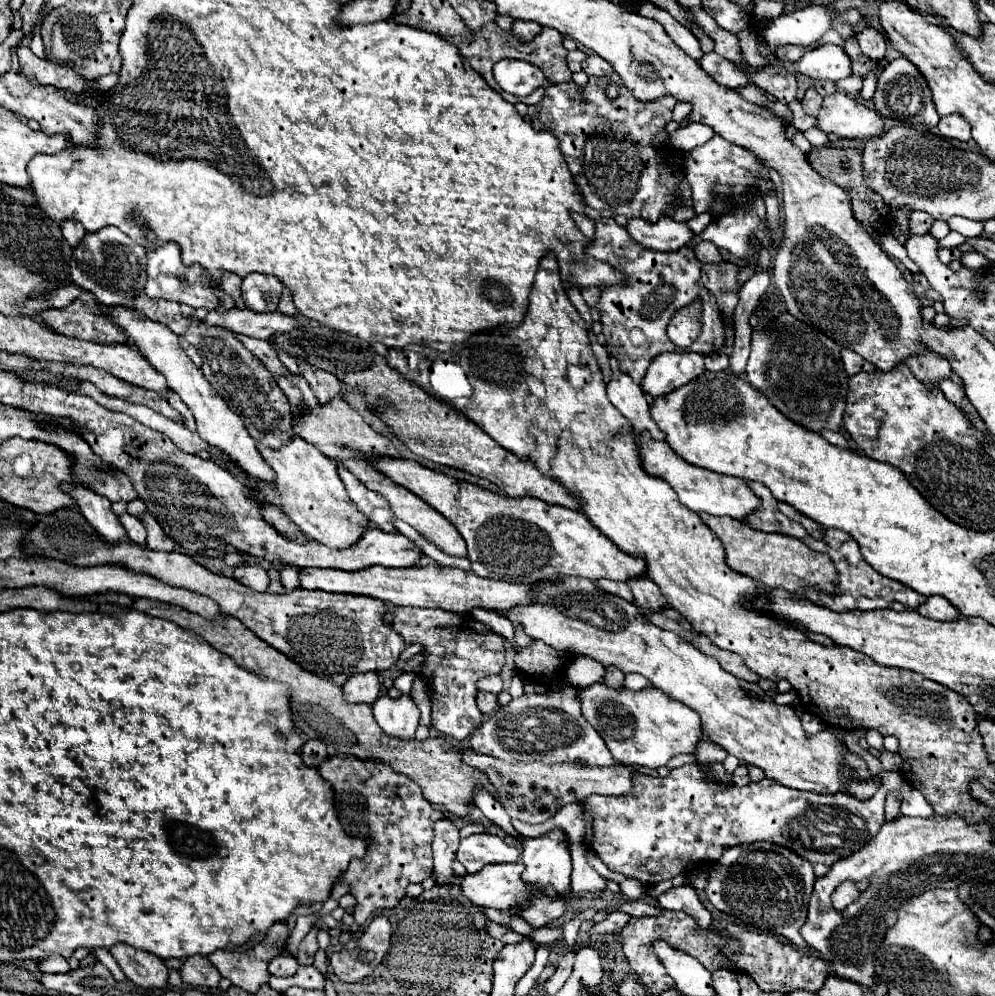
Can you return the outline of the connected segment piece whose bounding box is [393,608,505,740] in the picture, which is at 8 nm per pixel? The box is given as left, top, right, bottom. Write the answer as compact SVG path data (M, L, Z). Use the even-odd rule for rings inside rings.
M395 608L393 628L407 640L409 644L417 642L423 646L423 654L427 654L427 662L421 670L421 676L427 680L433 704L433 726L451 736L455 740L467 740L475 728L483 722L483 714L479 712L475 698L477 698L477 680L483 676L493 676L501 672L505 660L505 638L495 634L485 624L473 620L469 614L451 614L443 610L427 610L427 608Z

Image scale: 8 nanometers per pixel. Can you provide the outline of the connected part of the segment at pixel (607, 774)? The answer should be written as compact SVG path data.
M461 748L463 760L487 774L489 782L495 786L501 806L511 818L519 818L523 822L545 822L549 820L561 806L585 800L591 794L627 794L631 790L633 770L627 766L609 766L609 768L587 768L581 764L543 764L543 762L527 762L527 764L507 764L499 758L475 754L471 748Z

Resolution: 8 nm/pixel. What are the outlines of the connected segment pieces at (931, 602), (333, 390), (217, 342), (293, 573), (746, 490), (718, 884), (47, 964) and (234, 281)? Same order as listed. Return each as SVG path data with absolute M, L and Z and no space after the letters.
M929 596L925 604L921 604L917 608L917 612L921 612L927 618L933 620L941 620L941 622L951 622L951 620L959 620L959 612L949 604L949 600L945 600L943 596Z
M297 360L299 366L301 366L301 372L305 376L305 380L309 382L313 394L317 396L319 404L329 404L331 400L335 398L343 398L345 390L343 386L339 384L339 380L335 380L335 376L331 372L325 372L325 370L319 370L319 368L313 368L309 366L305 360Z
M191 318L189 332L183 334L189 344L193 344L203 358L203 374L215 392L227 402L227 406L243 416L245 428L253 440L263 444L265 448L281 448L295 434L291 428L291 412L287 396L283 396L275 378L267 372L261 360L257 360L237 338L233 332L225 328L213 328L201 324L201 320Z
M283 564L281 570L279 570L279 574L281 574L281 584L283 584L283 588L285 588L287 592L299 588L299 576L297 576L297 574L299 574L299 568L297 568L297 566Z
M647 432L639 434L637 444L639 444L641 462L643 462L645 472L651 472L653 476L663 478L677 492L679 502L685 504L689 510L707 512L711 516L729 516L733 520L745 522L747 516L753 514L761 506L759 496L755 496L755 492L751 492L747 480L739 480L739 478L733 478L733 476L723 476L723 474L711 472L707 468L693 466L693 464L685 462L683 458L679 458L669 448L667 442L653 440L651 436L647 436Z
M755 842L751 846L729 848L723 858L709 870L705 894L711 904L727 916L733 916L737 924L767 932L773 936L785 936L795 946L807 950L799 930L807 920L807 904L813 892L815 874L813 866L785 850L767 842Z
M51 954L51 956L47 956L47 958L43 958L43 960L37 962L37 970L39 972L51 972L51 974L57 974L57 972L65 974L65 972L71 970L71 966L69 966L69 962L63 956Z
M223 274L221 276L221 282L219 282L219 288L223 292L227 292L233 300L235 300L235 306L237 308L243 308L243 300L241 300L241 278L235 276L235 274Z

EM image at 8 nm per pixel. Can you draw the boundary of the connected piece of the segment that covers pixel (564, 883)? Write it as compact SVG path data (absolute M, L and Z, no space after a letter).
M555 828L539 838L527 838L521 850L527 884L553 886L561 894L571 892L571 854L563 830Z

